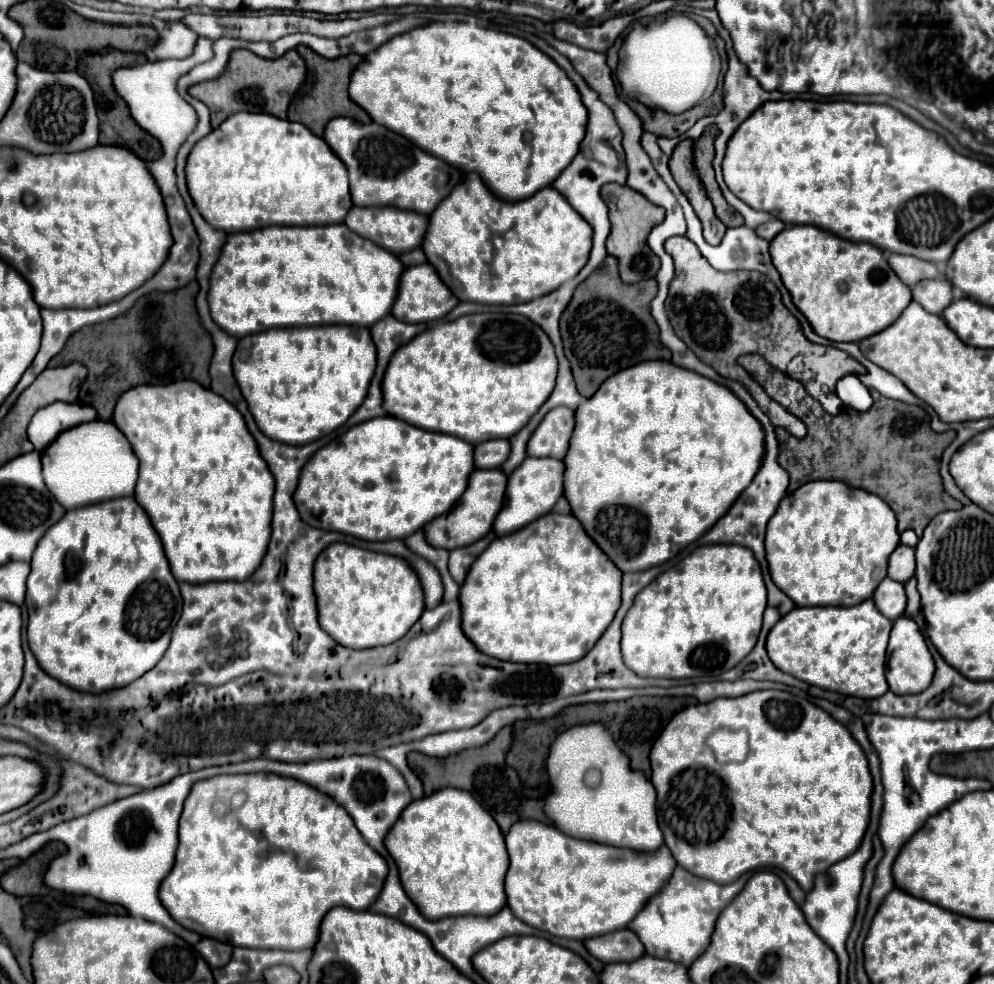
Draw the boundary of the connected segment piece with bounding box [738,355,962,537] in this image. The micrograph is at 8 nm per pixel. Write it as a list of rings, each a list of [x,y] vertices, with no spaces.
[[[742,355],[738,357],[738,363],[766,389],[774,401],[806,423],[808,435],[800,441],[786,429],[776,429],[780,443],[778,463],[790,475],[790,493],[812,479],[840,479],[852,485],[854,475],[856,487],[884,497],[884,501],[894,509],[900,533],[914,529],[918,537],[934,515],[962,507],[958,499],[952,499],[944,491],[942,477],[938,473],[942,451],[954,441],[956,433],[934,433],[930,427],[930,417],[922,407],[892,401],[882,397],[878,391],[870,391],[874,397],[870,411],[856,413],[846,407],[842,413],[832,417],[806,393],[798,381],[774,369],[762,355]]]

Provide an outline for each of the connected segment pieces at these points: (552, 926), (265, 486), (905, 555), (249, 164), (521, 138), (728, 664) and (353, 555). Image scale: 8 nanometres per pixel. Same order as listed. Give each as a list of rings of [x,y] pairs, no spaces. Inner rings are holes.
[[[540,821],[512,825],[506,847],[510,855],[506,897],[512,913],[536,929],[568,939],[590,939],[628,927],[646,903],[668,885],[676,869],[666,845],[644,853],[576,839]]]
[[[184,379],[168,385],[138,385],[126,391],[114,409],[112,421],[132,443],[140,459],[136,501],[150,515],[158,531],[176,581],[246,581],[260,567],[272,535],[274,475],[260,457],[240,411],[222,395]]]
[[[898,545],[894,549],[894,553],[890,555],[890,563],[888,563],[888,577],[900,583],[906,583],[912,575],[914,575],[914,547],[908,545]]]
[[[234,113],[218,129],[206,135],[186,163],[188,191],[204,219],[226,233],[250,231],[266,225],[324,225],[342,223],[352,209],[346,165],[328,143],[302,123],[290,123],[268,113]]]
[[[431,21],[408,31],[408,35],[398,35],[396,39],[392,39],[392,43],[384,43],[380,51],[372,51],[372,55],[366,55],[366,59],[352,73],[350,97],[376,123],[386,125],[388,129],[396,131],[398,135],[404,135],[406,139],[412,139],[412,143],[416,143],[420,149],[444,159],[446,163],[452,163],[454,167],[460,167],[460,171],[465,174],[476,171],[484,179],[484,183],[488,183],[488,187],[492,187],[492,191],[500,195],[500,199],[508,199],[508,201],[528,199],[528,195],[534,195],[536,191],[540,191],[540,187],[552,185],[556,177],[572,163],[572,157],[576,157],[588,125],[588,109],[584,107],[576,85],[568,79],[562,67],[558,67],[552,59],[548,59],[548,55],[544,55],[538,47],[532,47],[532,43],[516,35],[510,35],[493,27],[474,26],[469,22],[461,21]]]
[[[702,545],[678,565],[658,575],[640,595],[622,623],[622,657],[640,677],[688,679],[718,677],[736,667],[756,645],[766,609],[766,587],[762,569],[752,551],[740,545]]]
[[[332,543],[318,555],[314,591],[320,627],[332,635],[332,639],[352,649],[398,641],[426,609],[418,573],[406,559],[374,553],[348,543]]]

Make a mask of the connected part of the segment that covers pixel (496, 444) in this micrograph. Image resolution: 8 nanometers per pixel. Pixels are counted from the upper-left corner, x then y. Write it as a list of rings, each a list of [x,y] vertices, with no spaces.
[[[492,439],[488,443],[480,443],[474,449],[474,459],[478,469],[496,469],[510,455],[510,441],[508,439]]]

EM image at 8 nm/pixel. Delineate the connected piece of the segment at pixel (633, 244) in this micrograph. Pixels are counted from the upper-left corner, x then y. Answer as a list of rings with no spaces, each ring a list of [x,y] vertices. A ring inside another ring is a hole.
[[[616,183],[604,185],[602,197],[608,201],[610,223],[612,223],[612,231],[610,231],[610,237],[606,241],[606,249],[610,255],[618,257],[622,281],[624,283],[638,283],[638,281],[656,277],[656,273],[660,269],[660,259],[658,259],[658,255],[652,253],[646,239],[650,235],[650,229],[664,221],[666,211],[662,207],[650,203],[644,195],[638,195],[638,191],[626,187],[626,185],[616,185]]]

